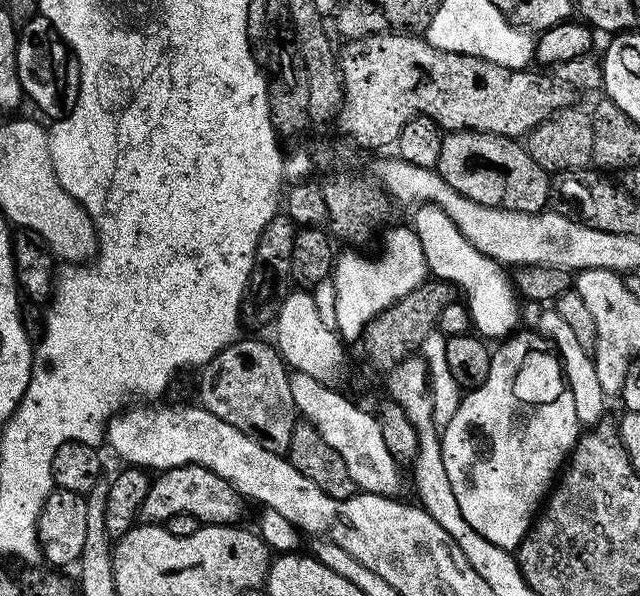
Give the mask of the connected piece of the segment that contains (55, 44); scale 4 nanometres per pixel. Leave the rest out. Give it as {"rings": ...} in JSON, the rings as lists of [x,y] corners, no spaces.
{"rings":[[[35,16],[21,23],[18,32],[16,68],[23,95],[29,101],[31,98],[50,120],[65,118],[72,112],[80,88],[78,62],[64,39],[54,30],[54,25],[46,18]]]}

